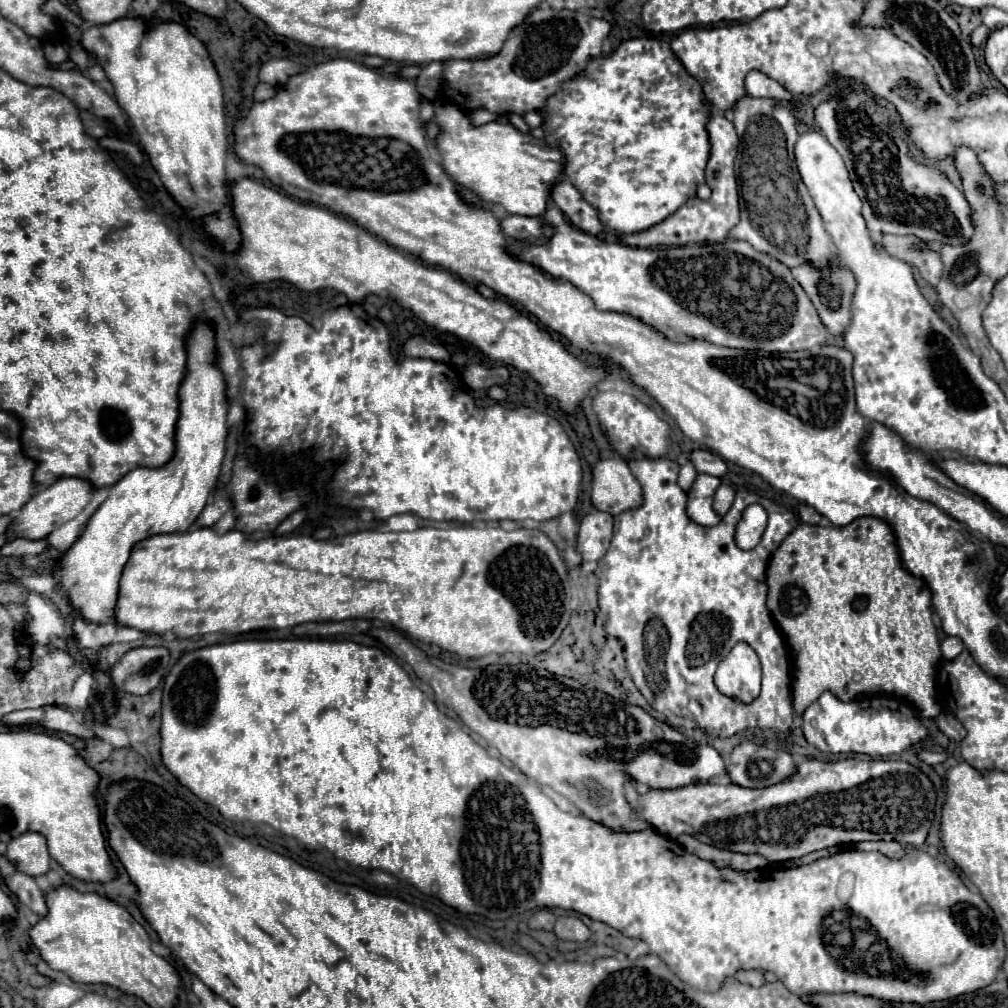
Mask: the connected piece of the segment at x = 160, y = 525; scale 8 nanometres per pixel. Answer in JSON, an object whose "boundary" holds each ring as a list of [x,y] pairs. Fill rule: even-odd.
{"boundary":[[[198,321],[196,327],[188,335],[188,373],[180,385],[180,419],[176,423],[176,453],[170,463],[160,469],[138,467],[124,475],[116,485],[110,487],[108,499],[98,507],[98,511],[90,517],[84,527],[84,533],[74,541],[74,545],[64,553],[64,557],[56,563],[54,573],[60,575],[60,587],[64,591],[64,599],[80,611],[80,617],[90,623],[116,623],[114,607],[118,601],[118,581],[122,569],[128,561],[128,553],[138,541],[144,541],[152,535],[162,533],[184,533],[190,525],[200,517],[202,509],[208,503],[210,493],[216,487],[220,465],[226,451],[226,385],[220,369],[214,365],[214,333],[212,327]]]}

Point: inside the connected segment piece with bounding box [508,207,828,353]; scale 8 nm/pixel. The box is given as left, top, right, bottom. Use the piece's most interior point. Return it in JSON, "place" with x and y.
{"place":[753,302]}

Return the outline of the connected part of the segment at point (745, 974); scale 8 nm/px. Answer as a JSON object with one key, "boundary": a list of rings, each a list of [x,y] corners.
{"boundary":[[[738,971],[736,979],[740,983],[748,983],[752,987],[762,987],[766,983],[766,979],[764,979],[764,975],[760,971]]]}

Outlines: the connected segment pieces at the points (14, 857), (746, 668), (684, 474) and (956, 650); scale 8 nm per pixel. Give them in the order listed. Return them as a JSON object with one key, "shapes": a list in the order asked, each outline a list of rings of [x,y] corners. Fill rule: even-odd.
{"shapes":[[[[24,833],[8,843],[8,861],[30,877],[46,875],[50,869],[50,853],[40,833]]],[[[738,643],[730,655],[718,665],[716,687],[744,703],[760,693],[760,661],[748,643]]],[[[688,461],[688,463],[680,469],[680,475],[678,475],[678,483],[680,483],[680,487],[682,487],[684,491],[688,491],[690,485],[694,483],[694,477],[696,477],[696,469],[694,469],[694,465]]],[[[946,637],[942,643],[942,655],[944,659],[954,659],[956,655],[960,655],[960,651],[964,651],[964,643],[958,637]]]]}

